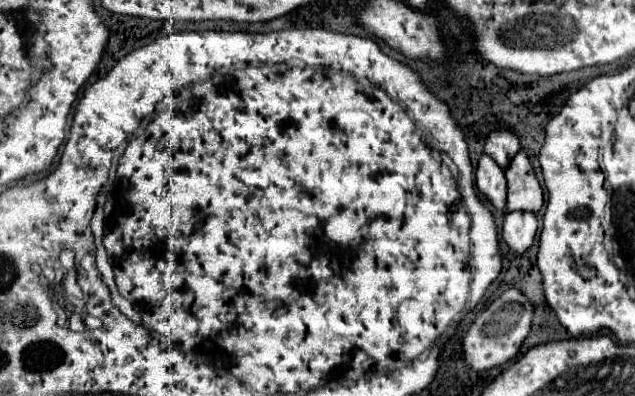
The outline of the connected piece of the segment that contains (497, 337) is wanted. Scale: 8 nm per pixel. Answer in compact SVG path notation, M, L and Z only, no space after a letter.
M507 289L475 319L469 333L465 335L465 339L463 339L465 361L475 371L485 371L485 369L507 363L509 359L513 359L517 355L523 339L529 335L531 321L533 321L533 305L531 305L529 297L519 289Z

